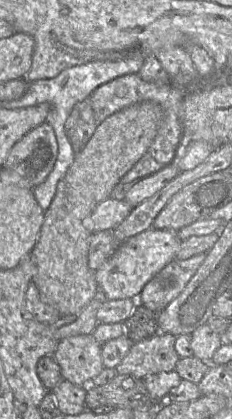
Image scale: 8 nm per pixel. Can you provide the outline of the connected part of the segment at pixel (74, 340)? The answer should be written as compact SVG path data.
M92 334L67 337L59 341L53 354L63 379L87 386L103 369L102 345Z

